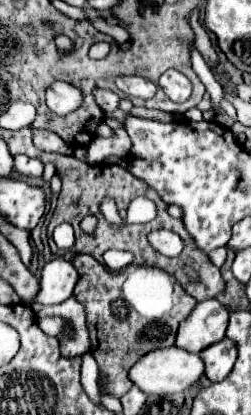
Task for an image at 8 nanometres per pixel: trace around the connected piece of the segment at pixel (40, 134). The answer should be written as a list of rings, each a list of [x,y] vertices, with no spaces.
[[[33,130],[33,142],[43,152],[55,152],[55,154],[63,154],[63,156],[73,156],[73,148],[69,144],[65,144],[65,140],[61,140],[53,132]]]

